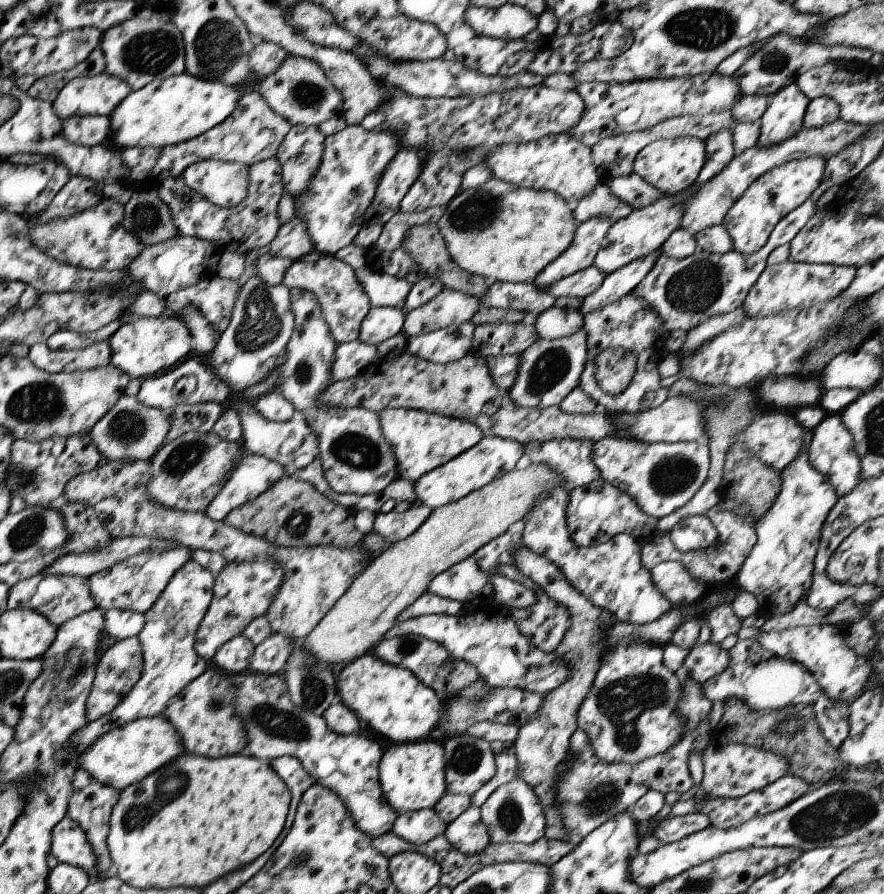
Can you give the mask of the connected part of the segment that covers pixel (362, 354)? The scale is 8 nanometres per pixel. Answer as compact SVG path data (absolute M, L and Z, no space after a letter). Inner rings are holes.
M359 340L340 343L336 347L335 361L331 368L334 381L358 376L358 373L368 369L374 360L378 360L377 348Z

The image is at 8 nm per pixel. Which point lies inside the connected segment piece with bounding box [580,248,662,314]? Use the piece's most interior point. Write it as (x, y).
(623, 281)

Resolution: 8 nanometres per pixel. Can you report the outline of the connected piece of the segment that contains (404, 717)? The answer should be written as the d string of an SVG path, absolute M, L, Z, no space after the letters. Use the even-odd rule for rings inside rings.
M370 652L349 662L336 678L341 702L376 730L376 734L397 744L432 738L433 728L443 709L442 702L411 670L384 662Z

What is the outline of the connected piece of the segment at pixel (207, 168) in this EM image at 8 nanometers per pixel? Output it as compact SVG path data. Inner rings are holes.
M208 159L191 164L181 175L188 188L227 210L247 197L250 186L249 165L241 162Z

